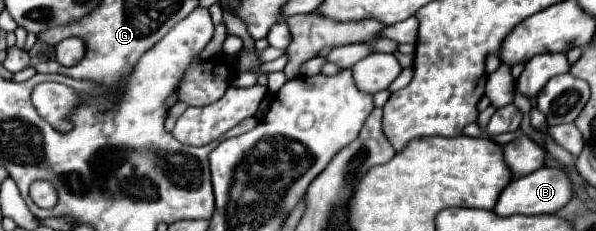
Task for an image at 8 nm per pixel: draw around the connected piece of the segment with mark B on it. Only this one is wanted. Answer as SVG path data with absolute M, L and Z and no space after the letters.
M542 167L530 175L524 175L520 179L510 181L510 185L502 191L494 211L498 215L540 215L540 213L558 213L570 199L572 199L572 181L566 175L564 169L554 167Z

